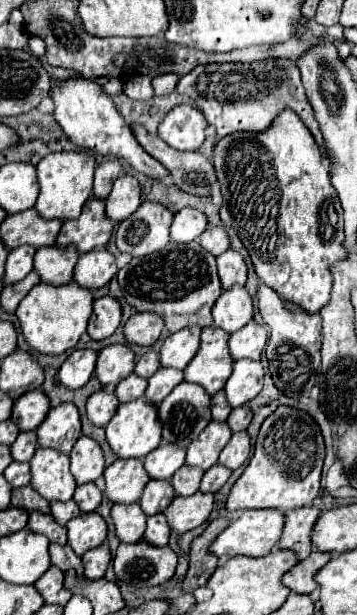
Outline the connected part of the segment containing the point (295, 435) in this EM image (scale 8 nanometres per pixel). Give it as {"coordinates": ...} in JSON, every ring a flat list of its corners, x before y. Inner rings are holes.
{"coordinates":[[280,406,268,416,258,432,254,456,244,474,236,480,226,500,226,510,278,508,292,510,310,506,320,490,320,470,324,460,324,440,318,424,302,410]]}

